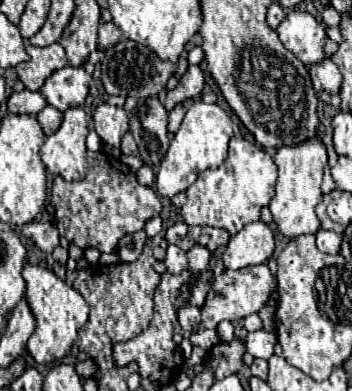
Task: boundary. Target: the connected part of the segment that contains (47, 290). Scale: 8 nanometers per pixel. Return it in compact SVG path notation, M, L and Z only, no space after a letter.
M28 263L24 265L22 277L26 281L26 301L36 319L36 329L28 339L28 351L40 365L56 363L70 351L78 329L88 321L88 303L74 287L44 267Z

